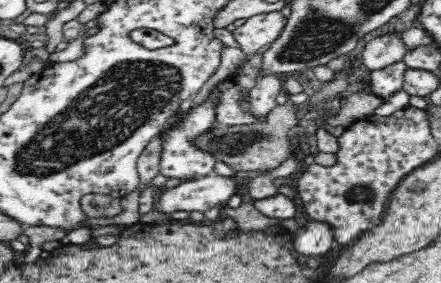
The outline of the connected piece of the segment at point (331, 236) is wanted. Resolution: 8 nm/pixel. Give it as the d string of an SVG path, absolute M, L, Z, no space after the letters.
M312 220L307 226L299 228L293 238L295 248L301 254L325 254L335 240L335 232L327 221Z

